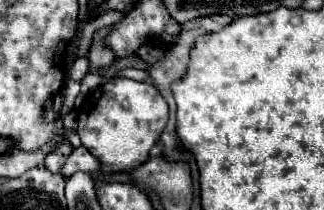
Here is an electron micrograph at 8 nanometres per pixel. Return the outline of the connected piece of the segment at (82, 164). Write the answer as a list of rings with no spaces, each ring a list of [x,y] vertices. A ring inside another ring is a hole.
[[[77,147],[73,149],[71,157],[65,161],[65,169],[63,175],[71,177],[77,171],[85,171],[85,173],[93,173],[97,171],[97,161],[93,161],[93,155],[85,149],[85,147]]]

